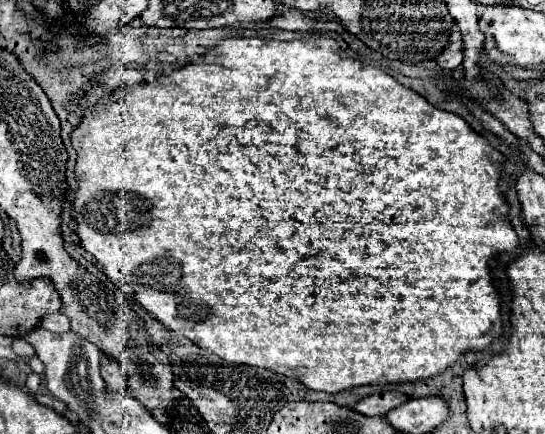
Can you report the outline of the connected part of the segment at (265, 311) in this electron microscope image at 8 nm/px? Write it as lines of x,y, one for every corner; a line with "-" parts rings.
311,35
311,37
303,37
303,39
293,39
293,41
265,41
265,39
257,39
257,37
223,39
215,49
207,51
207,55
203,55
201,61
175,69
171,75
163,75
155,83
143,83
137,87
121,87
121,89
117,89
117,101
113,95
113,97
97,103
95,109
87,109
81,125
71,135
71,143
79,155
77,167
75,167
77,179
79,179
79,191
75,195
73,209
75,209
75,221
77,221
77,235
81,239
83,249
89,251
105,267
107,277
113,283
117,283
117,287
127,285
133,291
135,301
141,303
167,329
185,335
189,341
219,355
227,363
271,369
275,373
301,381
309,389
337,393
343,389
351,389
357,385
369,385
369,383
409,383
409,381
435,377
435,375
443,373
447,367
451,367
467,351
489,349
503,335
501,299
499,299
495,285
491,283
489,259
497,257
501,253
513,253
519,247
517,231
513,229
513,225
509,221
509,203
505,201
505,195
499,189
501,167
507,161
507,157
503,153
499,153
497,149
493,149
491,143
487,141
487,137
475,133
461,115
447,113
439,107
429,105
427,99
423,99
419,93
407,89
405,85
399,85
399,81
395,81
383,69
365,65
363,61
347,57
345,51
337,45
337,41
329,35

